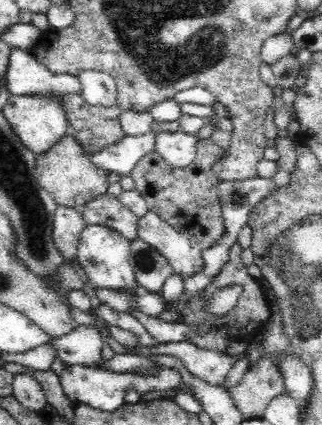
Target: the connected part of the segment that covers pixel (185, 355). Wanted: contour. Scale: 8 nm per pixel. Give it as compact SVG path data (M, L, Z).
M102 333L100 338L102 338L102 345L109 345L114 353L118 355L136 354L160 357L166 354L166 356L178 358L193 377L206 381L210 385L228 389L228 387L225 387L225 381L233 367L232 361L234 361L234 358L232 358L232 355L200 349L200 347L186 341L167 343L166 345L157 343L145 346L138 344L134 349L128 349L110 334L104 335Z

